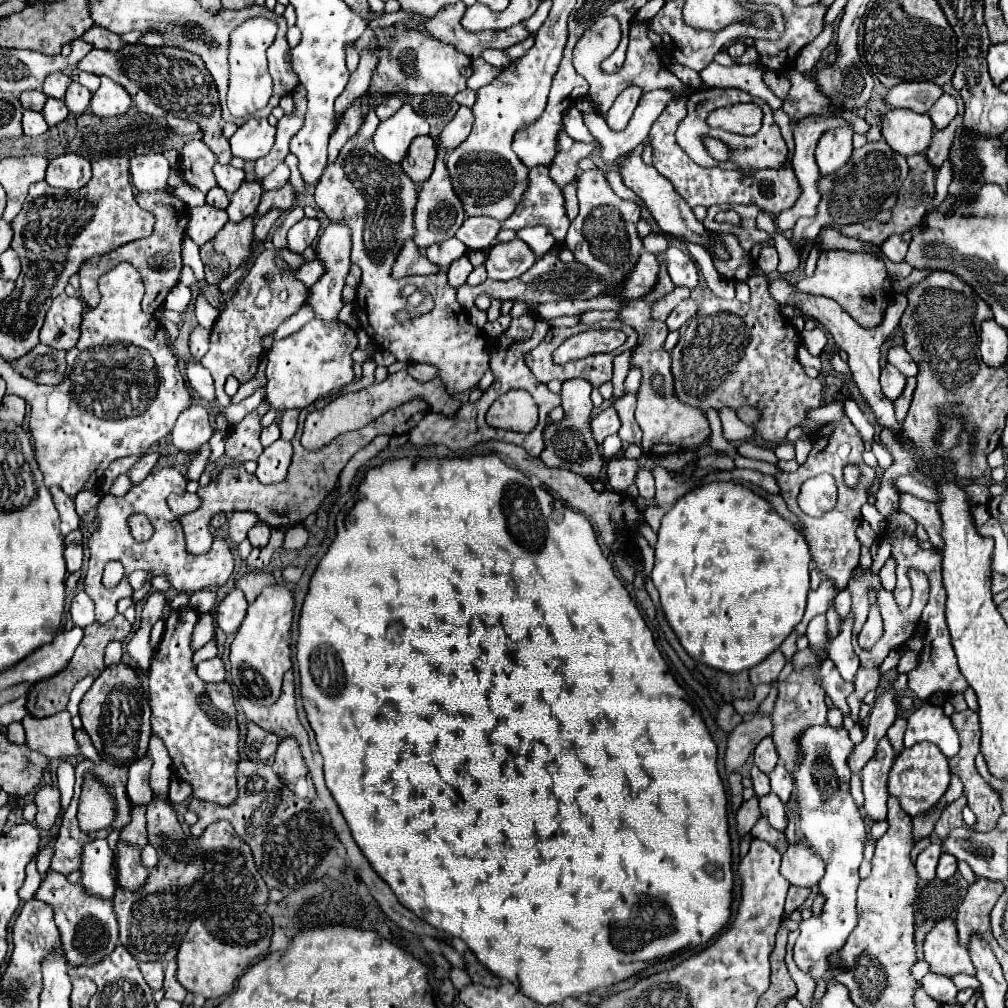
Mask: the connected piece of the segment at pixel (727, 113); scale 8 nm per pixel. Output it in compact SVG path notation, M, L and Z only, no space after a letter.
M752 102L726 106L714 110L708 116L708 124L734 134L756 134L762 126L762 108Z

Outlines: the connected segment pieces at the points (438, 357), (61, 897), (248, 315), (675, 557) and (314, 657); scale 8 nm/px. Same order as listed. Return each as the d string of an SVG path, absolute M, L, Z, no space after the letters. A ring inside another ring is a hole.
M370 110L364 118L364 124L360 128L360 132L356 136L352 136L340 150L340 156L336 160L336 164L326 166L320 182L316 184L316 204L318 208L330 218L330 220L342 220L348 224L348 228L352 230L352 264L358 264L362 270L362 280L356 292L356 302L354 308L358 312L358 322L362 326L362 330L370 336L372 344L378 350L386 350L390 354L396 356L398 362L410 362L410 364L430 364L438 368L438 378L442 384L446 384L446 392L450 396L462 394L470 388L474 388L480 378L484 376L484 372L488 370L488 352L484 350L486 344L486 336L484 332L474 326L472 322L468 322L468 316L464 312L464 308L456 302L456 290L447 282L446 274L436 274L432 276L408 276L408 278L392 278L392 264L396 262L396 256L400 254L400 248L404 246L406 240L412 240L412 218L414 218L414 206L416 206L416 198L418 198L418 188L416 182L412 182L406 172L402 170L400 164L388 164L388 160L384 160L374 144L372 144L372 134L378 126L378 118L374 114L374 110ZM406 284L414 284L416 292L410 298L400 298L400 288ZM426 296L434 298L434 308L428 314L422 314L418 318L412 320L404 320L400 322L396 318L396 312L406 310L408 306L418 306L420 302L424 302Z
M54 870L46 872L42 878L40 888L36 890L34 898L50 904L54 908L56 926L62 934L62 944L66 950L66 960L74 966L90 966L96 964L102 956L110 954L116 944L119 944L119 926L112 912L112 900L100 900L96 896L88 896L82 884L72 884L64 874ZM118 928L118 935L116 935Z
M264 250L256 256L254 264L248 268L246 276L238 282L234 294L224 302L224 310L220 312L212 336L210 336L210 350L200 358L200 364L210 370L216 386L216 402L220 406L228 406L230 396L224 392L224 382L228 376L236 376L240 382L248 382L254 378L260 352L260 340L268 332L276 332L276 328L288 320L306 301L308 289L302 282L292 276L292 268L286 266L284 260L276 256L272 250ZM262 288L272 290L272 300L268 306L256 306L256 296Z
M702 484L676 500L662 518L654 552L656 562L650 578L660 592L660 602L668 622L686 652L694 660L716 670L742 672L754 668L784 642L804 616L806 594L810 588L810 548L804 536L784 520L770 502L742 484Z
M482 454L482 456L454 456L454 458L390 458L376 468L368 468L360 486L364 496L350 508L346 518L336 522L336 536L318 562L310 586L304 598L304 606L300 612L300 636L296 644L296 660L300 672L300 694L302 704L308 716L308 722L316 734L318 750L324 758L324 778L326 788L334 796L340 806L340 812L352 832L352 838L376 870L376 874L392 888L400 904L412 910L420 920L432 924L434 928L458 936L466 942L466 946L476 954L476 958L492 970L498 978L510 980L518 988L524 988L524 994L540 1004L556 1004L566 996L582 996L590 994L600 986L612 986L628 976L632 976L632 962L650 962L656 958L664 958L680 948L696 948L706 946L716 932L720 932L730 918L730 902L732 902L732 848L728 836L728 818L726 818L726 794L724 784L716 770L716 744L702 720L698 710L686 700L686 692L676 684L670 676L665 660L656 648L652 630L644 622L638 612L634 600L616 578L612 564L604 558L594 528L586 516L570 510L560 500L556 500L542 486L532 486L530 478L508 466L498 454Z

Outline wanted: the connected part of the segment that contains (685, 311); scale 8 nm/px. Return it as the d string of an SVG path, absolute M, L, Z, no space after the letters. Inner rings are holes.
M692 298L682 300L682 302L670 312L670 316L666 318L666 326L668 326L670 330L678 330L678 328L684 324L684 320L688 320L688 318L692 318L692 316L696 314L696 310L698 310L696 300L692 300Z

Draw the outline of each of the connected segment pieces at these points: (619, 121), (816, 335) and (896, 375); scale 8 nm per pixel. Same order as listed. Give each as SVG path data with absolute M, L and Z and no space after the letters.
M638 86L626 88L626 90L616 98L616 102L612 104L612 108L610 108L608 114L606 114L606 124L608 124L608 128L612 128L614 132L624 130L624 128L628 126L630 118L632 118L632 112L634 112L640 96L642 96L642 90L640 90Z
M814 328L812 332L802 332L802 338L804 338L804 344L806 344L806 348L808 348L808 352L812 354L812 356L820 356L820 352L824 350L824 346L826 346L826 332L822 330L822 328Z
M886 364L886 366L882 368L880 386L882 386L884 396L888 396L888 400L894 402L894 400L902 394L904 384L906 384L906 378L904 378L900 372L896 372L896 368L894 368L892 364Z

